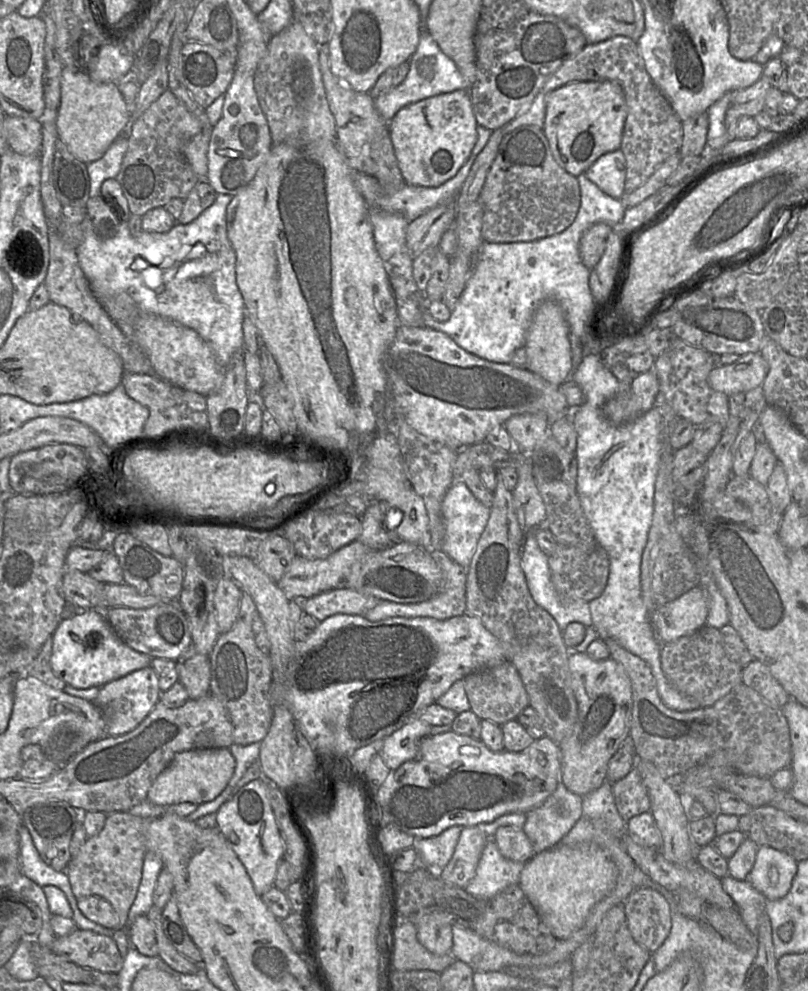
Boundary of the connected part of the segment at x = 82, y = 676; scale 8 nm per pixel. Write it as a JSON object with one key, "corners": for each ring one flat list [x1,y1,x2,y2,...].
{"corners":[[75,610,53,633,51,668,55,676,76,689,101,688,134,671,151,666,152,658,127,646,104,617,103,611]]}

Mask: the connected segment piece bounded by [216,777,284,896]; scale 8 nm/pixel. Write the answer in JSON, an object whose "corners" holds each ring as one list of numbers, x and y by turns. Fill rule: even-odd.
{"corners":[[261,777,240,788,216,812,217,829,230,843,243,864,258,896,274,885,278,864,283,859,284,843,268,799,268,781]]}

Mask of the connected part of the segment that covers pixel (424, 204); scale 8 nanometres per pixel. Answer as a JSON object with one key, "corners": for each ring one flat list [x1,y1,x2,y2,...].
{"corners":[[478,124,476,131,477,140,471,154,455,176,437,187,404,185,397,193,381,197,377,201,376,207,369,207,370,213,377,211,396,212,412,221,446,200,456,200,471,166,486,145,492,132]]}

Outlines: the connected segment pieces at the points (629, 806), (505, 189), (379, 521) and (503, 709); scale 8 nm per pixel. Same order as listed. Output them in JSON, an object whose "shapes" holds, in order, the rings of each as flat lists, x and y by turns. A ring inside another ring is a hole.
{"shapes":[[[635,766,624,778,612,784,612,792,617,810,625,821,651,811,647,788]],[[522,125,503,137,498,148,496,157,494,158,487,172,485,182,478,200,483,209,482,237,485,242,528,242,560,233,573,223,580,207,580,187,577,181,577,177,568,173,554,159,549,147,548,140,545,137,542,128,539,128,535,125]],[[372,502,361,517,362,529,357,540,370,550,400,542,396,529,402,518,402,512,387,502]],[[506,660,500,664,473,672,463,678,465,691,473,713,481,720,490,720,499,726,517,716,529,706,524,683,514,665]]]}

